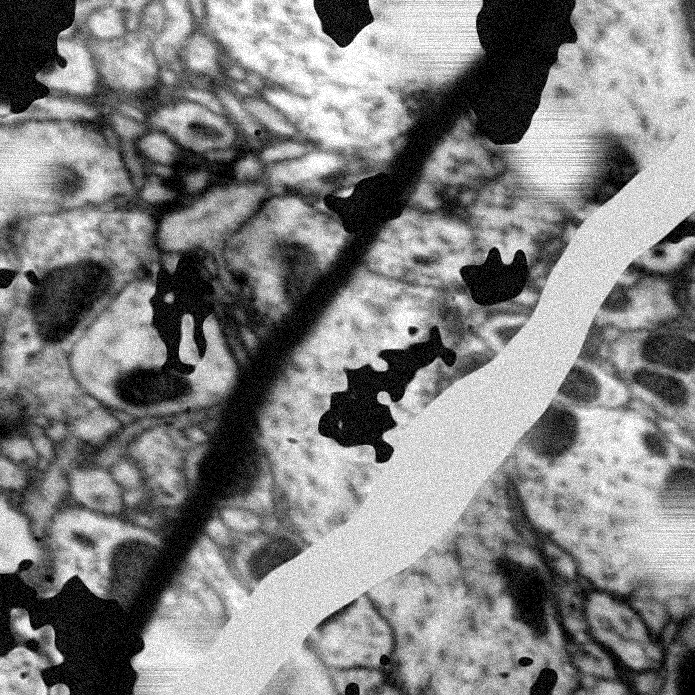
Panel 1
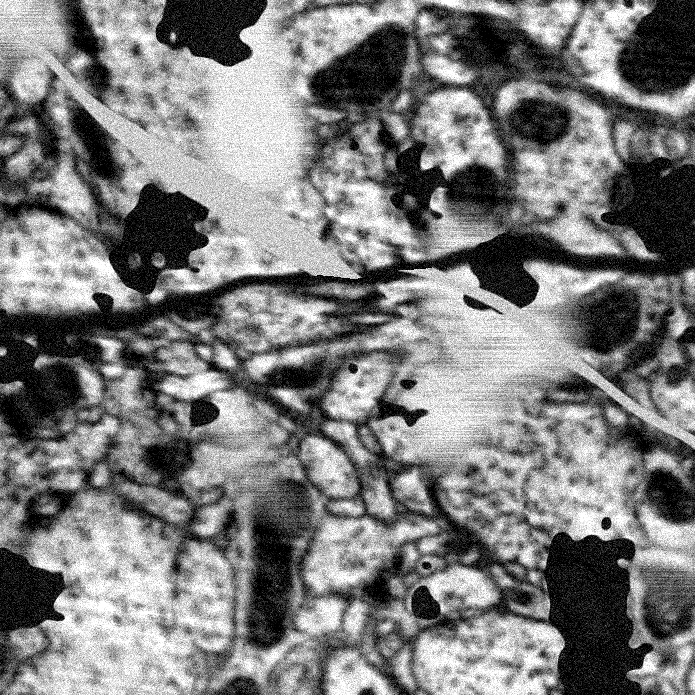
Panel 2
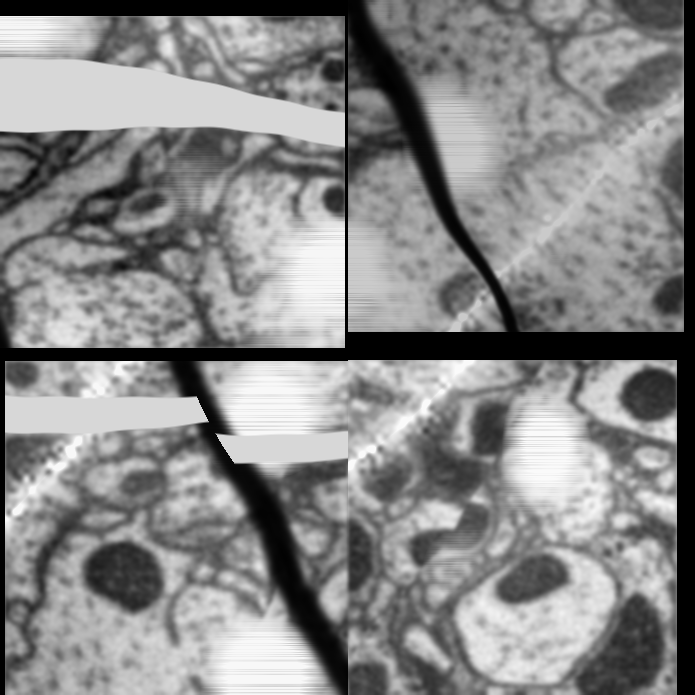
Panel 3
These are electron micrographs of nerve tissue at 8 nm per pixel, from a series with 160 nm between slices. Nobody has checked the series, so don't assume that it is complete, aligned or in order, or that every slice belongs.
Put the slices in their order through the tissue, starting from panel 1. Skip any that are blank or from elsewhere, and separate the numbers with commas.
1, 3, 2

